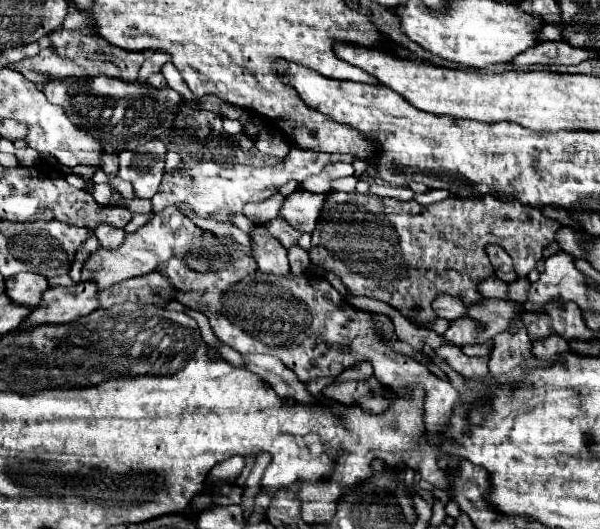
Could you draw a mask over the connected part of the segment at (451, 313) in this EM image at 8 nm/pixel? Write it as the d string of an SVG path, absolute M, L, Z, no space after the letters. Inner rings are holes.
M437 295L431 303L437 317L453 321L455 317L465 317L465 305L461 305L459 297L453 295Z

